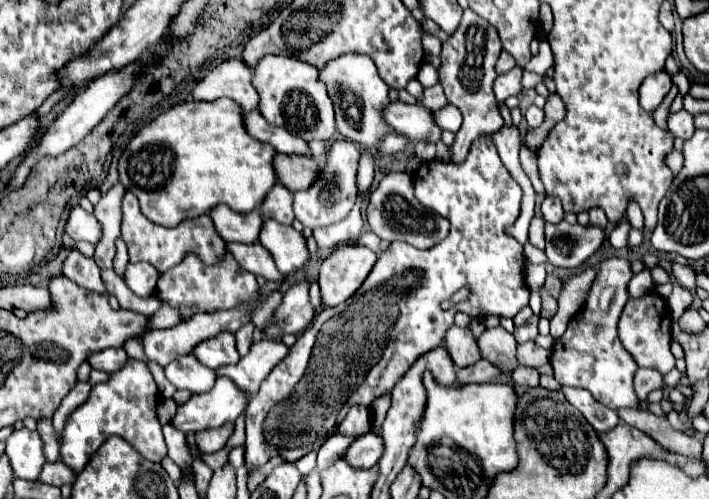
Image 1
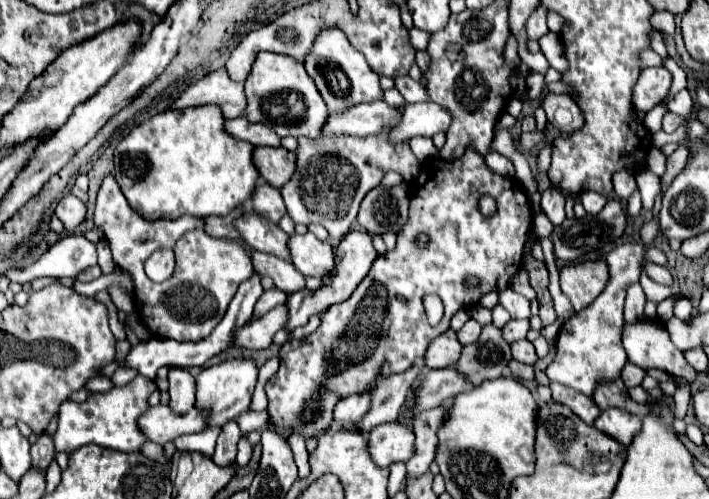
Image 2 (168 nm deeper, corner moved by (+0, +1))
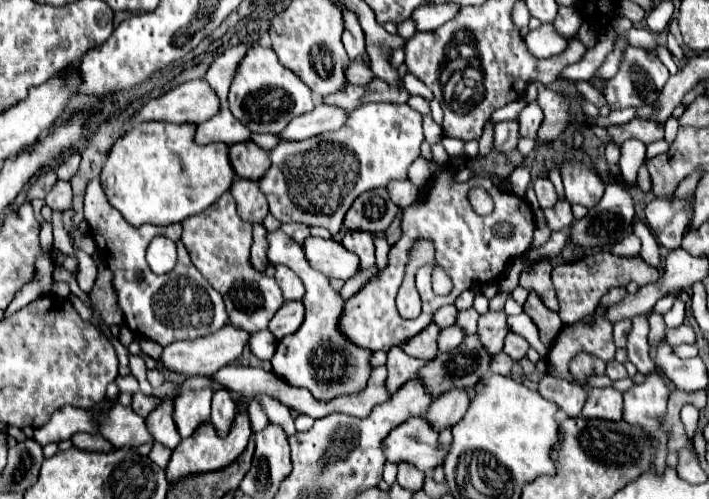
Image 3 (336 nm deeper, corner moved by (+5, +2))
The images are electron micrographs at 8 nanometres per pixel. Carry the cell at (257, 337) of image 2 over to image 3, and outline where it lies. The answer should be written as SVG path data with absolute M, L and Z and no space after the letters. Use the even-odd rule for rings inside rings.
M226 323L218 333L210 333L206 337L198 337L194 341L174 341L174 345L168 345L164 347L164 353L162 353L162 361L164 365L170 369L170 371L176 371L176 373L186 373L186 375L214 375L220 367L224 365L230 365L232 361L236 361L244 347L250 343L250 333L244 331L244 329L238 329L234 327L232 323Z

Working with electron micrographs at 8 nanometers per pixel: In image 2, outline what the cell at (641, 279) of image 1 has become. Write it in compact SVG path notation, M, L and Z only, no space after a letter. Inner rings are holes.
M633 284L631 290L627 290L625 298L625 324L633 324L643 320L643 308L645 308L645 294L639 284Z

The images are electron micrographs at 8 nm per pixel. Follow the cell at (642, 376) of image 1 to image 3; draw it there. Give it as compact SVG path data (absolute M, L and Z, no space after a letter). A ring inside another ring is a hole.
M610 361L606 373L608 373L608 377L610 377L612 381L618 381L618 379L626 379L626 377L628 377L626 367L624 367L622 363L618 363L618 361Z

